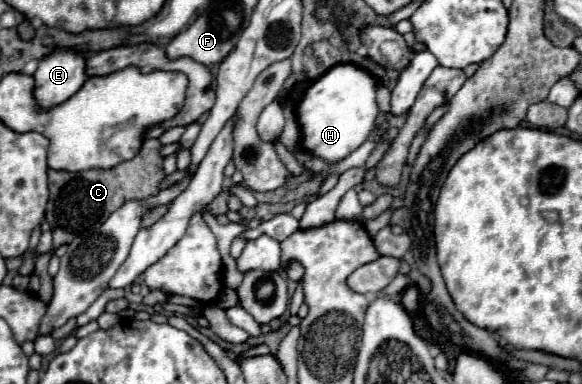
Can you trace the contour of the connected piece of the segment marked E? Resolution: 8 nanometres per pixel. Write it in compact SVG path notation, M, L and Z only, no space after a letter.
M56 48L40 60L34 80L34 96L40 108L62 104L86 82L86 58L74 48Z

